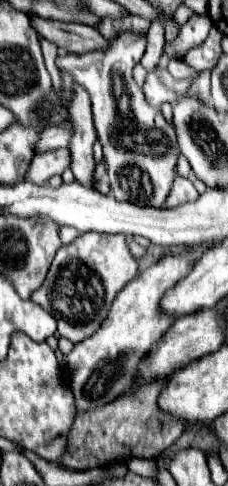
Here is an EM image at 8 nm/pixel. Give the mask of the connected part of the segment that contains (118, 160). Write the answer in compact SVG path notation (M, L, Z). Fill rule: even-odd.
M121 32L111 48L89 54L61 54L57 68L73 74L91 98L95 130L103 146L111 190L117 200L127 200L141 206L163 206L169 188L177 176L179 146L173 126L163 114L149 106L141 86L133 80L133 68L145 52L145 36Z

